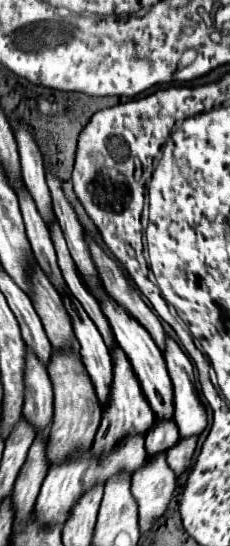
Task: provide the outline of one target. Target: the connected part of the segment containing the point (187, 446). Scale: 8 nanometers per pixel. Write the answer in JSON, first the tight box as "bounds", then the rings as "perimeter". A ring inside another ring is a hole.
{"bounds":[166,438,196,476],"perimeter":[[[190,438],[190,440],[180,440],[174,448],[166,452],[166,462],[170,464],[170,470],[176,476],[180,476],[190,466],[194,448],[196,448],[196,438]]]}

